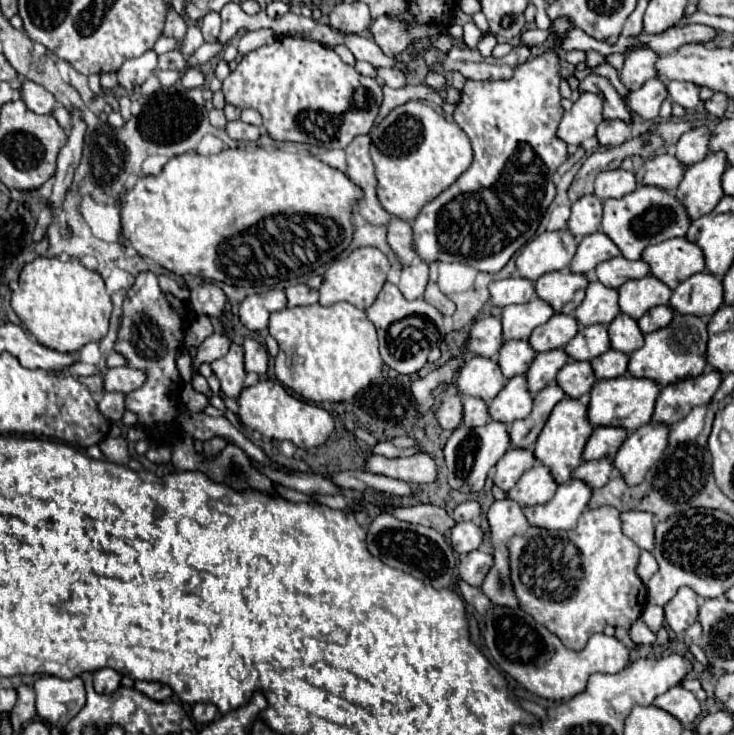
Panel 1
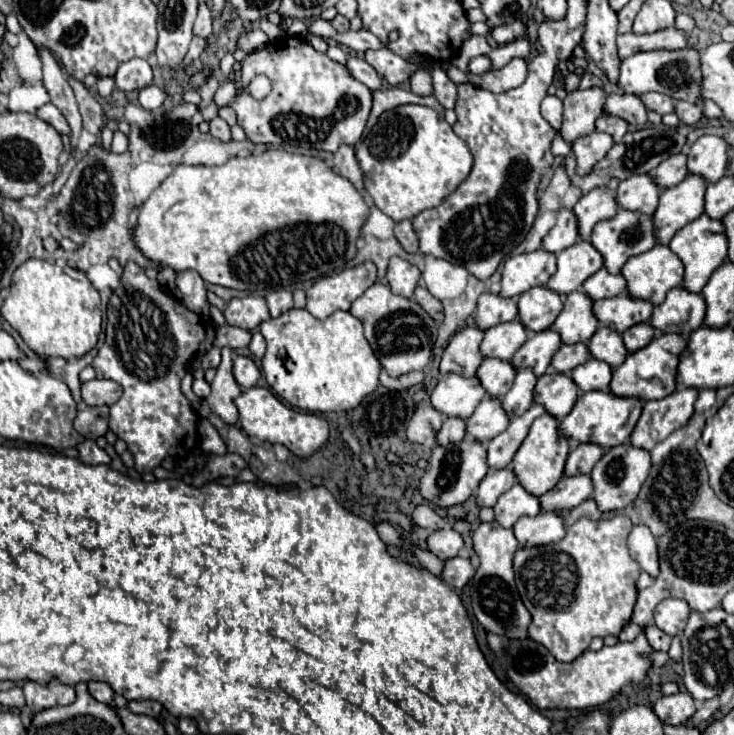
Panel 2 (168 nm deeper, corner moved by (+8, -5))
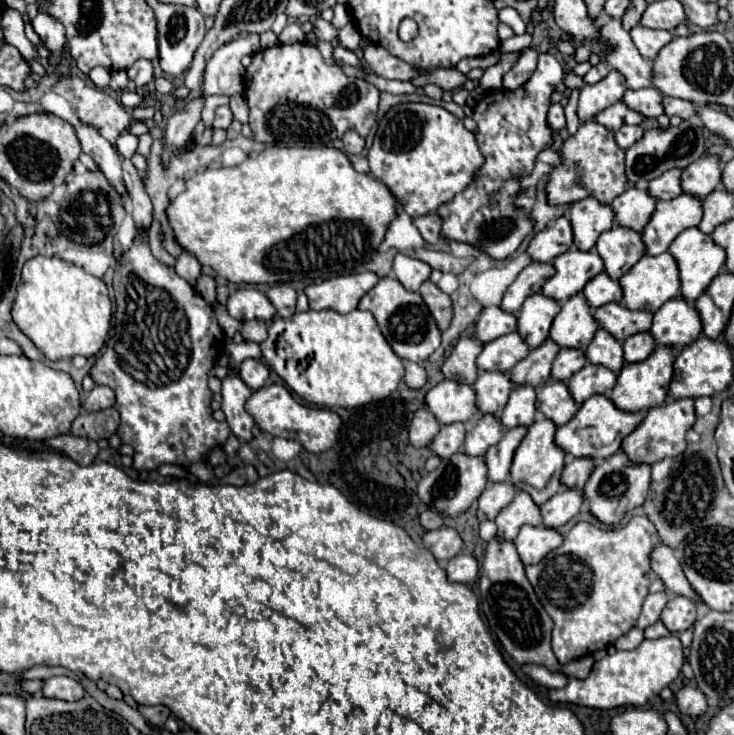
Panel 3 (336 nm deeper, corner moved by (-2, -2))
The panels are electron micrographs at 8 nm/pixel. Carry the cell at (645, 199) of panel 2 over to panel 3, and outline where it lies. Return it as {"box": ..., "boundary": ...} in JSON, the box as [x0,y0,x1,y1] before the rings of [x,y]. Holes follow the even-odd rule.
{"box":[611,188,655,232],"boundary":[[[627,188],[611,202],[611,208],[615,212],[617,226],[643,232],[655,210],[655,198],[651,198],[645,190]]]}

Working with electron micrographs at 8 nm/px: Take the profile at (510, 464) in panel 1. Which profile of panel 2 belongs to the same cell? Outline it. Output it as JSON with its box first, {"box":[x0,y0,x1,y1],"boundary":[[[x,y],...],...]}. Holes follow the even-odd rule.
{"box":[477,469,517,507],"boundary":[[[489,469],[485,479],[479,483],[477,505],[479,507],[483,507],[483,505],[493,507],[497,503],[499,495],[509,491],[515,483],[517,483],[517,477],[515,477],[515,473],[511,469],[501,469],[501,471]]]}

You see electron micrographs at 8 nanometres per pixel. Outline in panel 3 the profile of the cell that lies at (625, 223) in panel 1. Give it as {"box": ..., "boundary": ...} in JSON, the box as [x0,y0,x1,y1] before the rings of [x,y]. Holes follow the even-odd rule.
{"box":[595,226,645,280],"boundary":[[[621,226],[603,232],[595,248],[605,264],[607,276],[611,276],[613,280],[619,280],[645,256],[645,244],[641,240],[641,234]]]}

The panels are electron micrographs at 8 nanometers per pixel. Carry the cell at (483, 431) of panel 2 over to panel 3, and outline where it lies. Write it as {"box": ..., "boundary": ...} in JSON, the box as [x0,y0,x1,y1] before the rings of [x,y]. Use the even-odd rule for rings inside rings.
{"box":[463,414,503,456],"boundary":[[[491,414],[479,416],[477,424],[467,432],[463,442],[463,454],[467,456],[483,456],[489,446],[497,444],[503,436],[503,426]]]}

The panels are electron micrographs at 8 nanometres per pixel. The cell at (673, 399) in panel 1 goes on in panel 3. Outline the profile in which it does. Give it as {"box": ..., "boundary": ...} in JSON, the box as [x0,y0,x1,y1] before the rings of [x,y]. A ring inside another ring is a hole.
{"box":[623,398,695,464],"boundary":[[[683,398],[677,402],[669,402],[665,406],[655,406],[651,408],[639,428],[631,432],[631,436],[623,438],[623,452],[633,464],[655,464],[663,458],[675,458],[685,452],[685,434],[695,422],[695,408],[691,398]]]}

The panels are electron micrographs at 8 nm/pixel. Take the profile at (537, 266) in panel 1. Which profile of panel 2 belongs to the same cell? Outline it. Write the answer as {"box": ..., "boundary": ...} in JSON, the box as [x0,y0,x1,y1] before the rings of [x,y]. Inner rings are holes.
{"box":[501,249,557,297],"boundary":[[[537,249],[531,253],[513,255],[505,261],[503,279],[501,279],[501,295],[503,297],[519,297],[523,291],[545,285],[549,277],[557,269],[557,255],[545,249]]]}

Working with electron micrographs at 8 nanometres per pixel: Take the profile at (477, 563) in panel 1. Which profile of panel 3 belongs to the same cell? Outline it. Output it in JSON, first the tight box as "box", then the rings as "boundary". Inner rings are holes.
{"box":[445,552,479,584],"boundary":[[[461,552],[461,554],[457,554],[455,558],[451,558],[447,562],[445,572],[447,572],[449,582],[471,584],[471,582],[475,582],[475,578],[479,574],[479,566],[477,566],[477,560],[471,554]]]}

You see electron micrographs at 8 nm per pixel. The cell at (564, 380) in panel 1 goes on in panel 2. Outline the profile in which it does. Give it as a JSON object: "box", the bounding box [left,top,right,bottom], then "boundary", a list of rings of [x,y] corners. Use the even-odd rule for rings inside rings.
{"box":[535,373,577,419],"boundary":[[[545,373],[535,385],[535,403],[541,403],[557,419],[563,419],[573,409],[577,395],[577,385],[565,373]]]}

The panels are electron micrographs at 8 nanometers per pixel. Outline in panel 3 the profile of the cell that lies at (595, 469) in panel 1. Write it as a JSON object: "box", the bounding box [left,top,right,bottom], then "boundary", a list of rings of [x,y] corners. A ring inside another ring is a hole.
{"box":[541,488,585,528],"boundary":[[[565,488],[563,492],[557,492],[551,500],[547,500],[541,506],[543,526],[547,526],[547,528],[559,528],[559,526],[563,526],[573,516],[579,514],[583,502],[585,500],[583,500],[583,494],[579,490]]]}

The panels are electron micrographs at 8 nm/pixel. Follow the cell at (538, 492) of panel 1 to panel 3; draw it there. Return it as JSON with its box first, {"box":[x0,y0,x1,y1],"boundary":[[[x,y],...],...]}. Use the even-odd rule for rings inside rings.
{"box":[495,492,541,540],"boundary":[[[517,492],[513,502],[499,512],[495,524],[499,540],[515,540],[523,524],[541,526],[541,512],[527,492]]]}

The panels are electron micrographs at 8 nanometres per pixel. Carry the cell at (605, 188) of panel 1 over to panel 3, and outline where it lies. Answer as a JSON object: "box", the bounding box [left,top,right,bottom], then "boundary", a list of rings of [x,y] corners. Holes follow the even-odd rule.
{"box":[569,198,613,252],"boundary":[[[585,198],[571,204],[569,220],[573,228],[573,244],[577,250],[587,252],[595,246],[597,238],[613,228],[611,206],[599,204],[595,198]]]}

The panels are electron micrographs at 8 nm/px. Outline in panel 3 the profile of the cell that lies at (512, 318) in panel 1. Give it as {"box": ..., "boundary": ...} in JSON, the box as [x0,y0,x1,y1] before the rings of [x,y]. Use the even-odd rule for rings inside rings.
{"box":[479,334,529,374],"boundary":[[[505,334],[489,344],[483,346],[483,352],[479,354],[479,372],[503,372],[509,374],[511,368],[523,360],[523,356],[527,356],[529,348],[525,344],[525,340],[517,334]]]}

